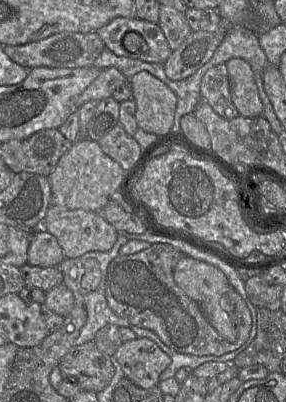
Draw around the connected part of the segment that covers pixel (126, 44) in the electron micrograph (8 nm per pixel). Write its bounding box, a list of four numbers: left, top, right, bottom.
[96,17,172,64]

